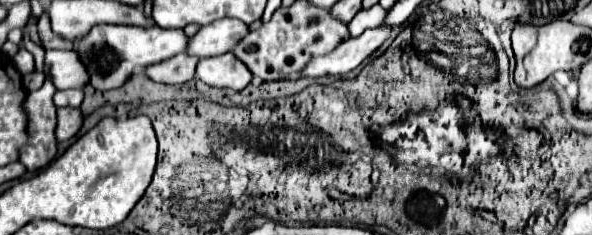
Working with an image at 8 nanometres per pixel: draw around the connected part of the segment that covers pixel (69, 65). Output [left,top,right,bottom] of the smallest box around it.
[46,49,90,89]

